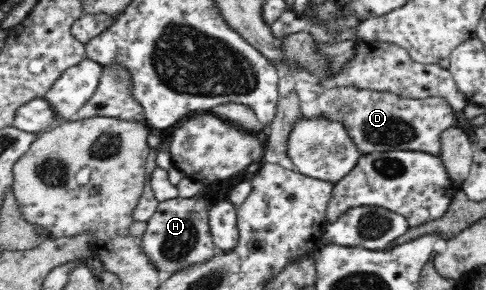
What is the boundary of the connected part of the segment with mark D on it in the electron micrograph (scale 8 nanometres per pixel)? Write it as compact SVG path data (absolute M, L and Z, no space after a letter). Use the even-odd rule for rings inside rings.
M299 79L294 90L297 91L302 116L317 118L327 116L331 120L339 120L347 129L349 136L363 152L389 152L392 150L412 150L425 152L433 156L440 156L440 136L444 130L458 126L458 119L452 106L443 97L429 97L424 99L405 98L392 92L377 92L361 90L355 87L325 87L318 83L309 83Z

